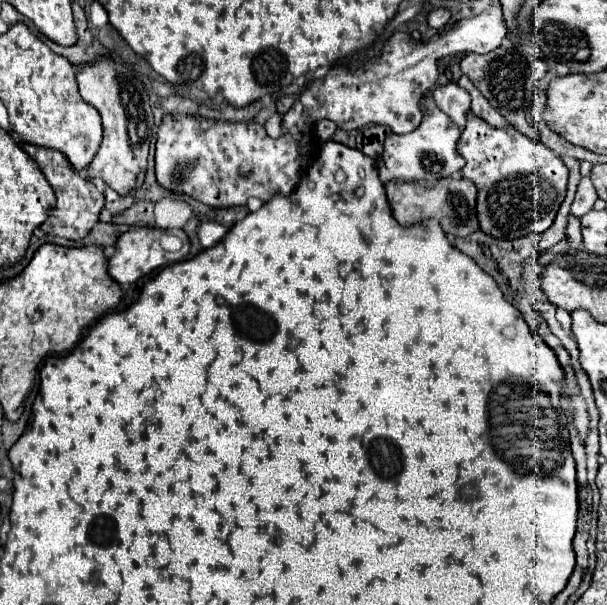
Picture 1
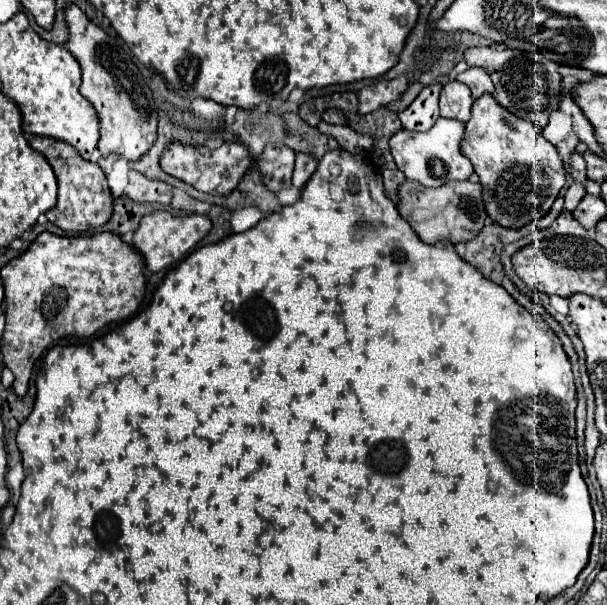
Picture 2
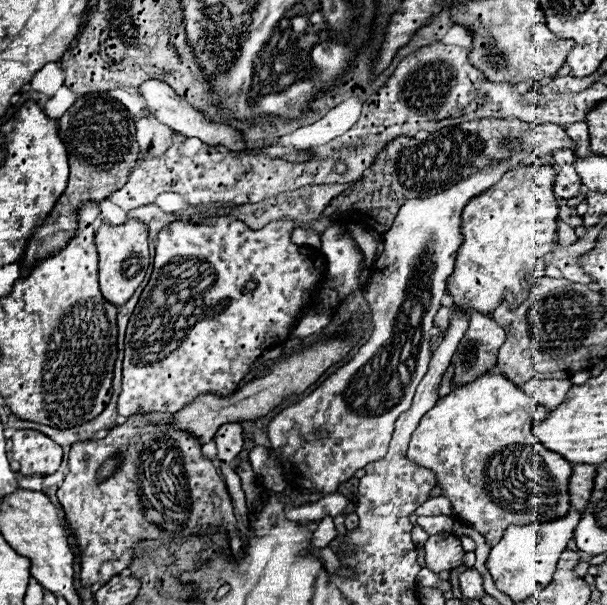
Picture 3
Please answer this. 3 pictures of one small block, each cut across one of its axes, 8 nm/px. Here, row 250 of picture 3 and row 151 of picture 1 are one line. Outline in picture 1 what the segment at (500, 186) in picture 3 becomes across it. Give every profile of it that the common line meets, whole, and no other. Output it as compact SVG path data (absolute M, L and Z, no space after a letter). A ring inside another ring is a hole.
M466 112L466 128L458 140L458 152L466 160L460 174L478 188L476 212L482 232L498 240L516 240L552 226L566 196L568 168L550 148L532 142L514 126L492 128L472 112Z

